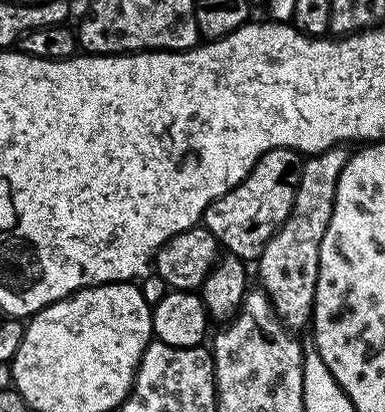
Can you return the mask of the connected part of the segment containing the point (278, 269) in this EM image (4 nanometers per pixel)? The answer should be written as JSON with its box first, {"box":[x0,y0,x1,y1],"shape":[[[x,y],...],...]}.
{"box":[255,146,347,329],"shape":[[[344,146],[310,155],[302,162],[291,213],[265,242],[265,248],[255,260],[257,275],[261,278],[260,290],[268,297],[273,314],[290,329],[310,326],[319,273],[319,249],[323,233],[327,233],[327,225],[331,221],[339,177],[346,162],[347,151]]]}

